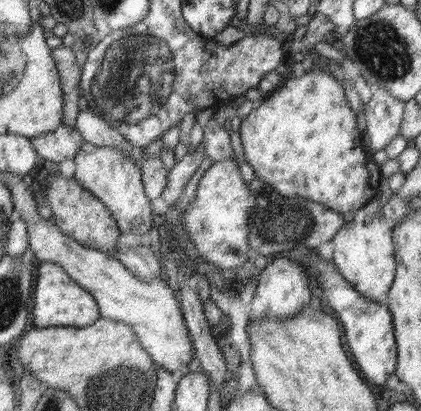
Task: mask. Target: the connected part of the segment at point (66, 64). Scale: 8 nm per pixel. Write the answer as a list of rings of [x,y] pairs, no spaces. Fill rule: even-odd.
[[[61,45],[51,50],[53,59],[55,60],[61,89],[64,97],[64,116],[62,123],[66,126],[76,127],[76,117],[79,113],[77,101],[81,96],[80,91],[80,74],[82,64],[76,58],[72,48]]]

